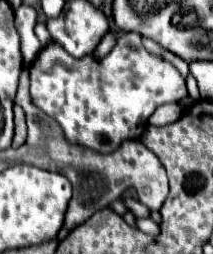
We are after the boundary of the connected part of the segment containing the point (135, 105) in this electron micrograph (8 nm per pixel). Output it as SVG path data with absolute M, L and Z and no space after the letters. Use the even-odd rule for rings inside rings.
M121 33L117 37L115 47L107 57L101 61L95 61L91 55L83 59L75 59L65 53L63 47L57 43L47 45L39 57L29 67L31 71L31 99L33 103L43 109L51 117L59 117L59 125L65 131L66 139L73 144L89 147L101 153L113 153L125 139L139 139L141 133L147 127L149 117L153 111L163 103L179 103L187 97L187 87L183 77L177 73L177 69L163 61L153 57L141 43L141 35L137 33Z

